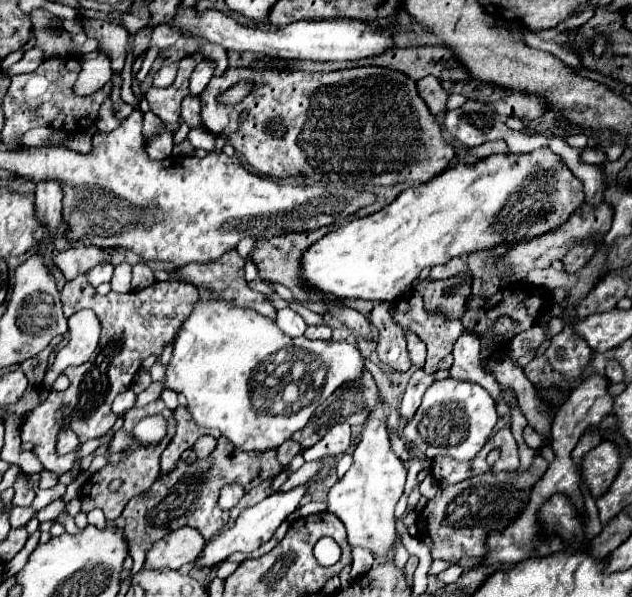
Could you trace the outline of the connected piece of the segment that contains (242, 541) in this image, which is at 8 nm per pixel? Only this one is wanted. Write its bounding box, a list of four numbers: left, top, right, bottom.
[197,484,307,566]

